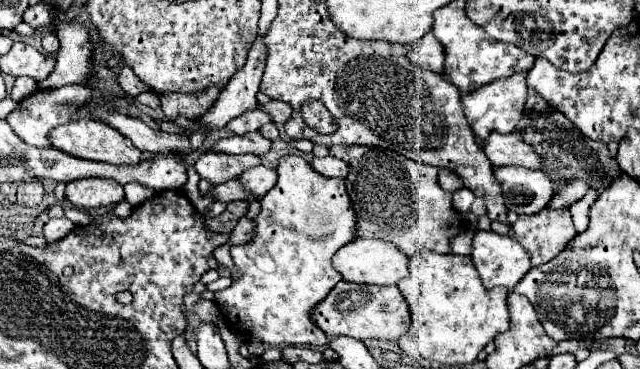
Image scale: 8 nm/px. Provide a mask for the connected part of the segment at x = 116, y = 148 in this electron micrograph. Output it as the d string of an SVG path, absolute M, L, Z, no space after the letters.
M74 119L66 125L52 129L48 139L52 141L52 147L80 159L104 161L104 163L116 163L116 165L136 165L142 161L142 151L136 149L128 137L124 137L120 131L116 131L114 127L98 119Z

